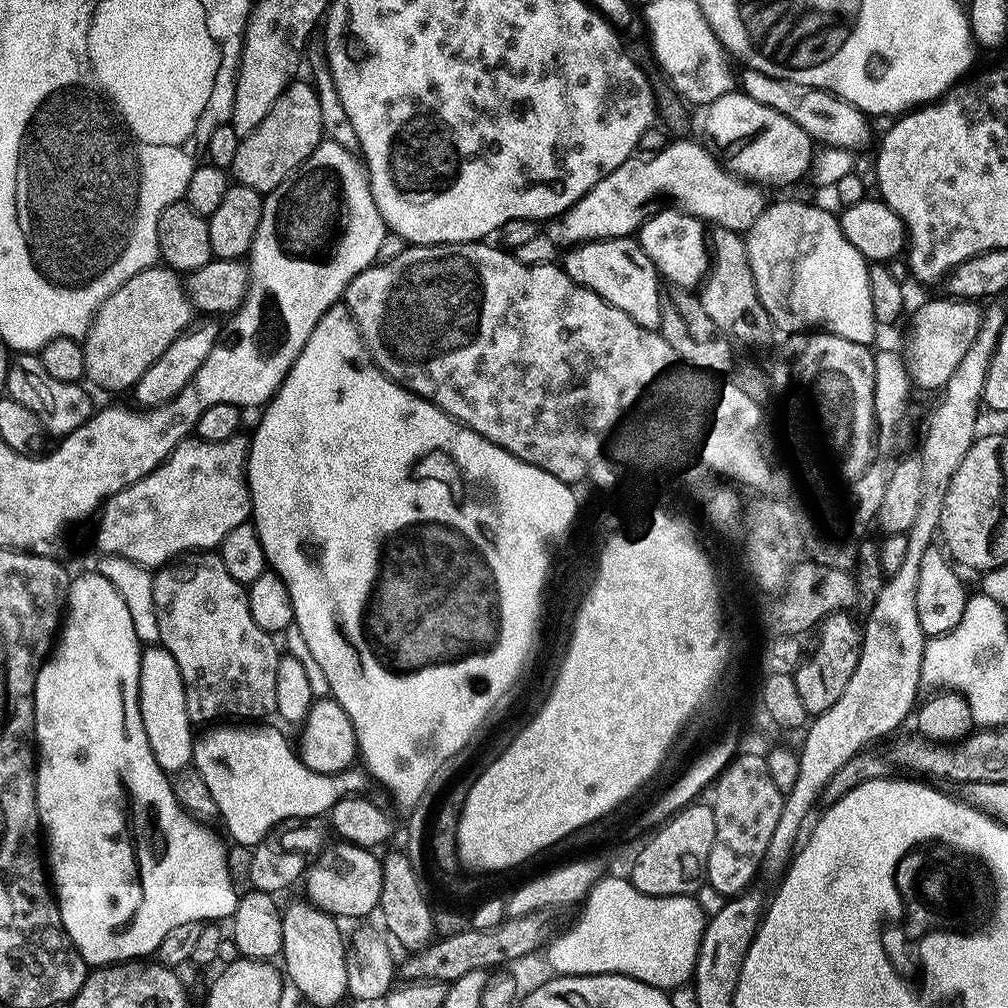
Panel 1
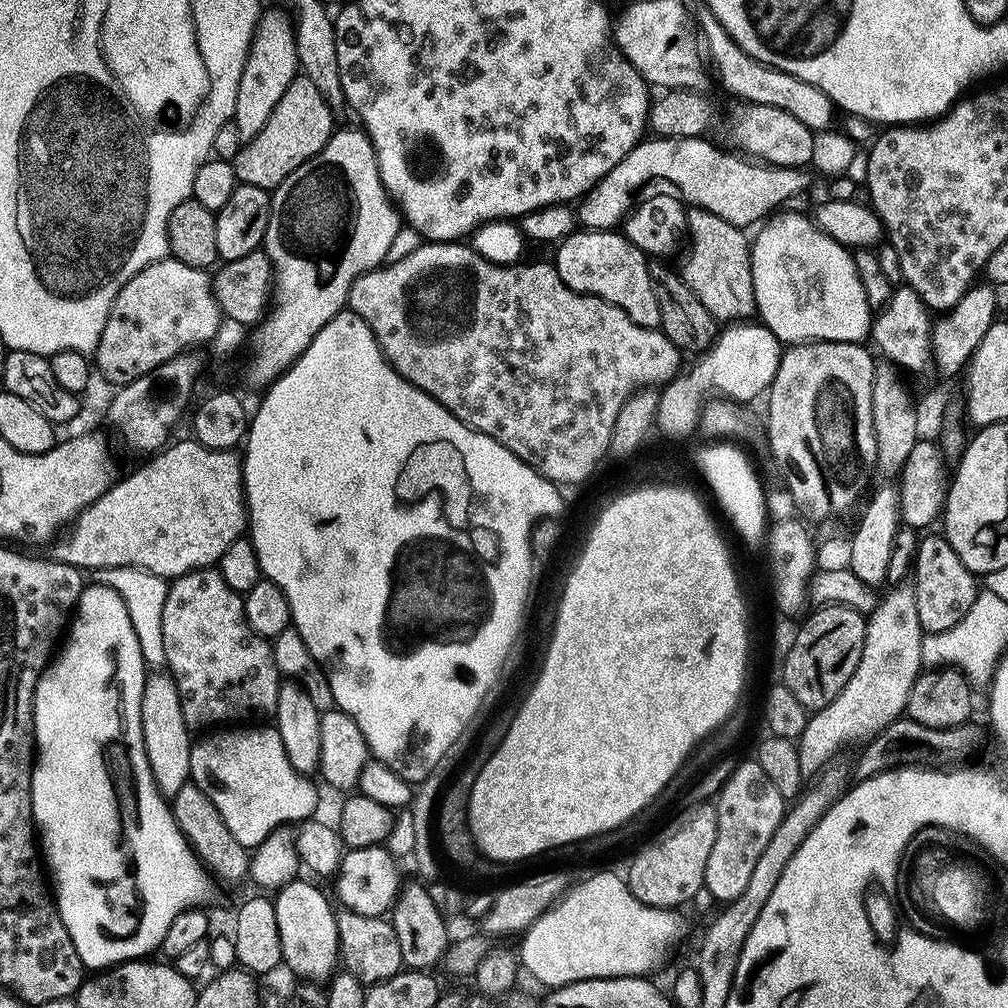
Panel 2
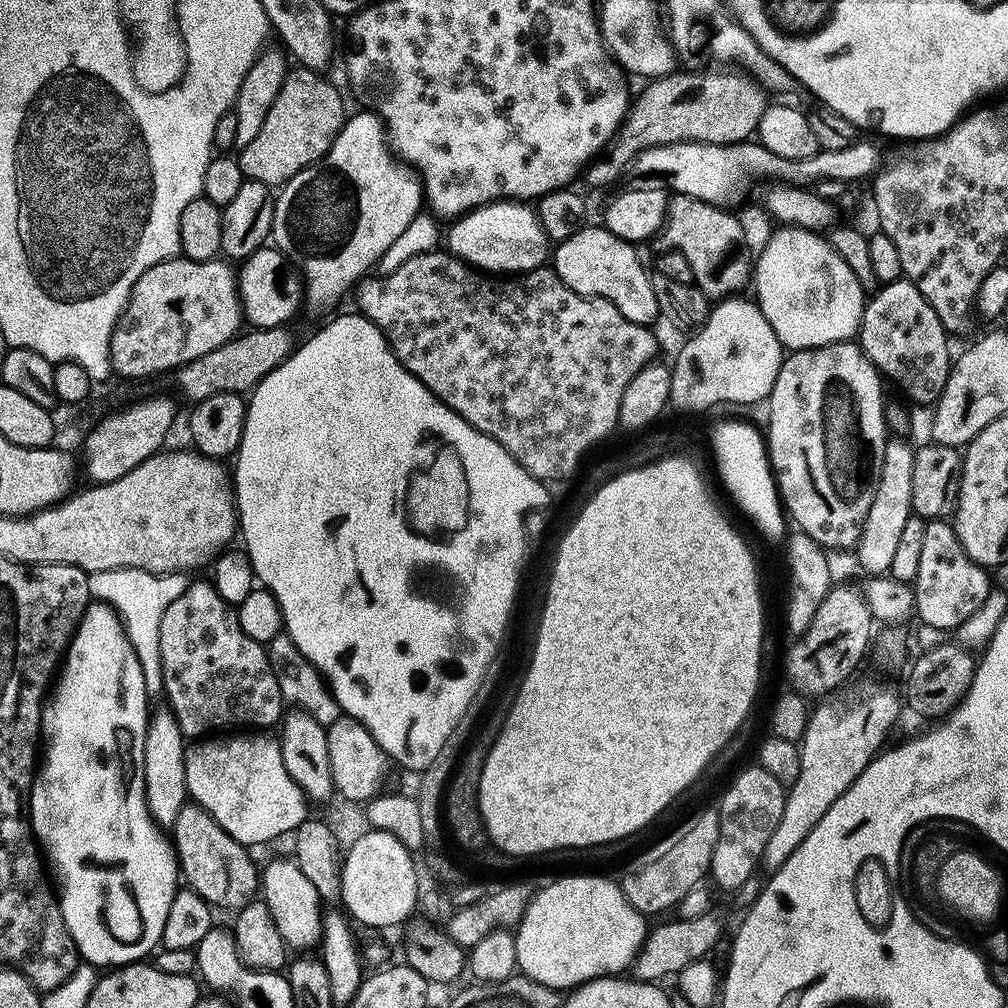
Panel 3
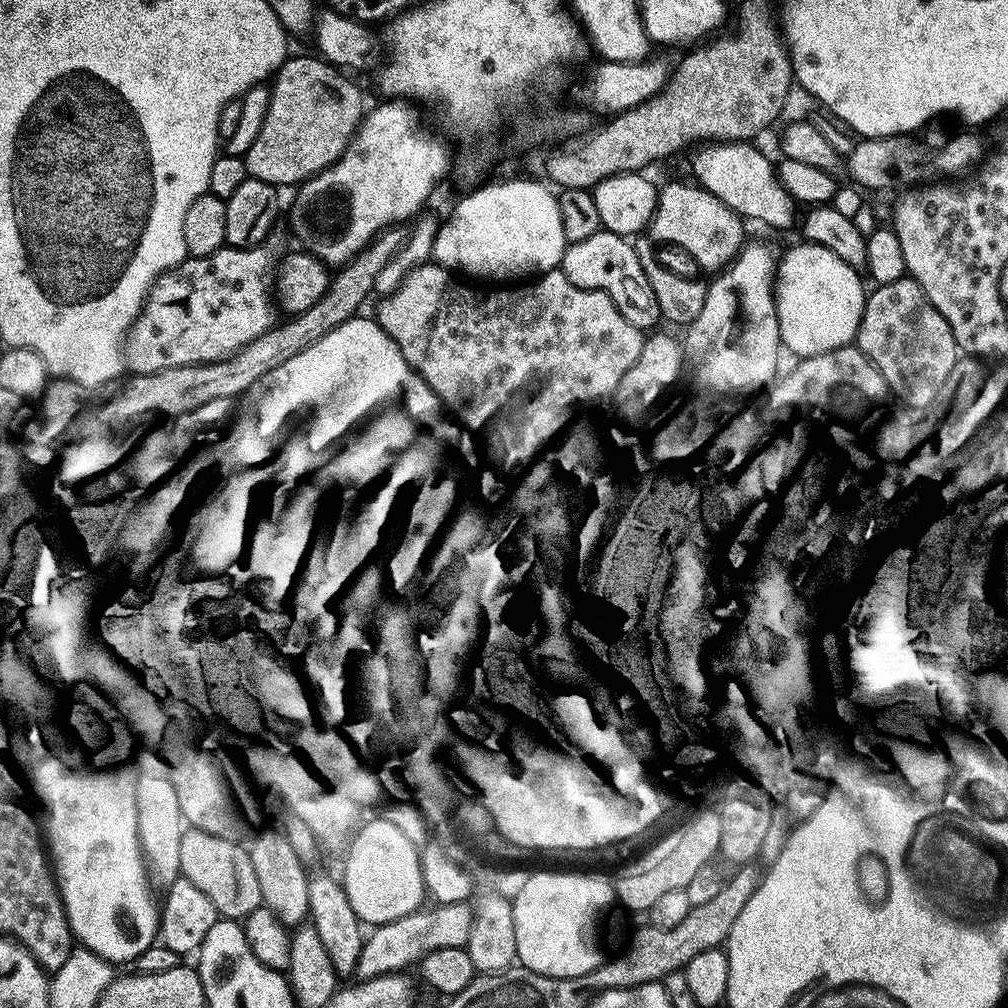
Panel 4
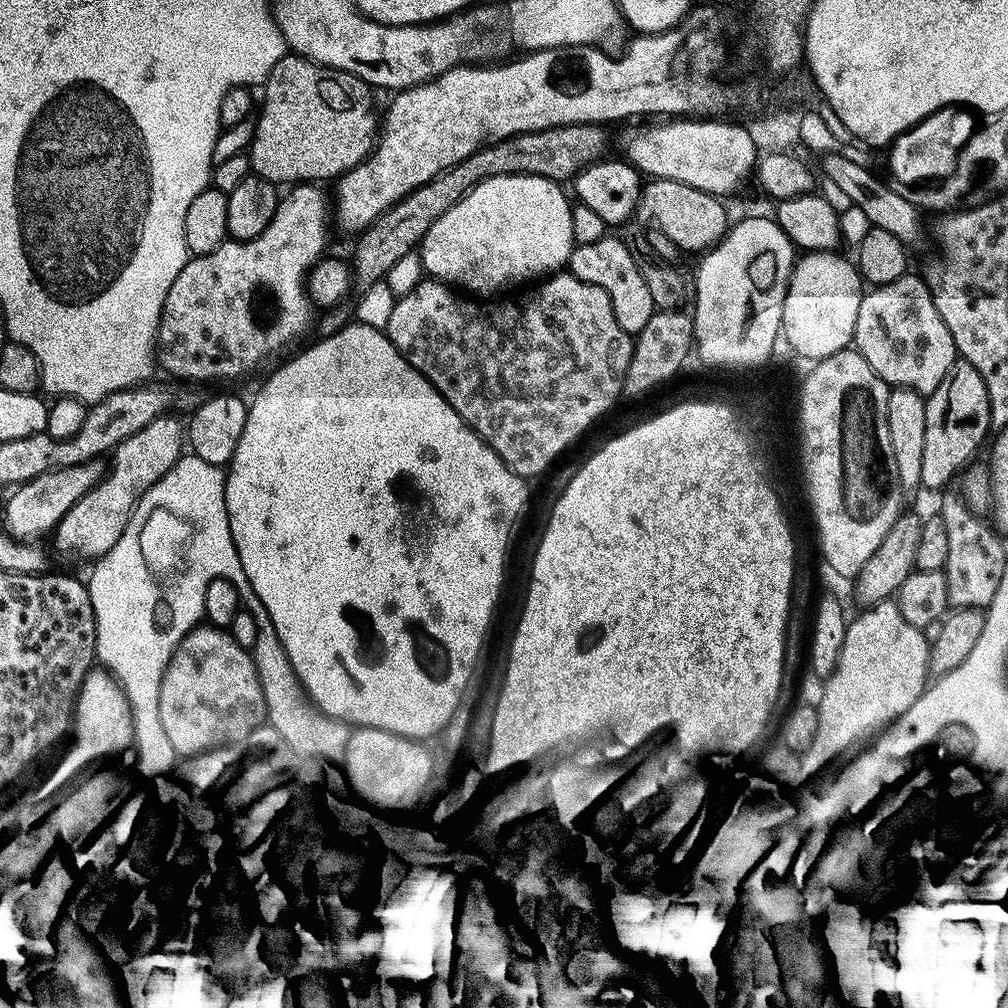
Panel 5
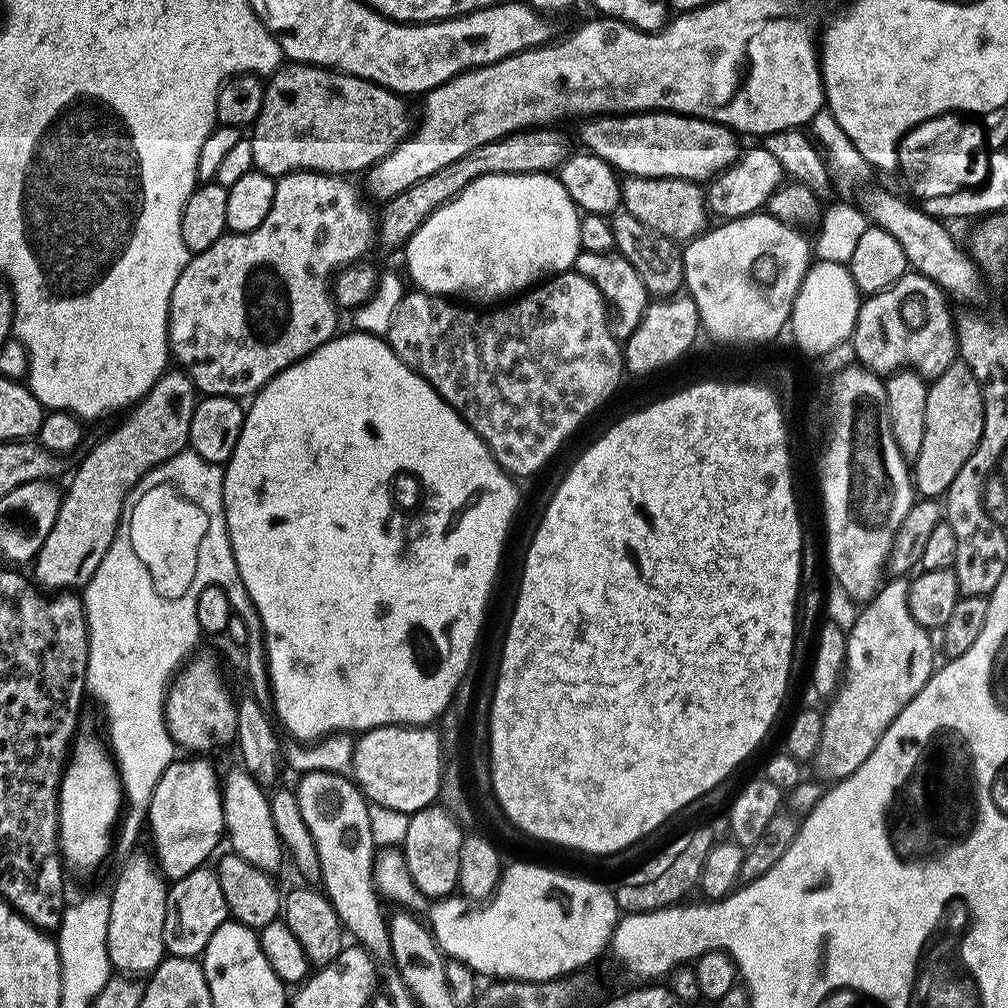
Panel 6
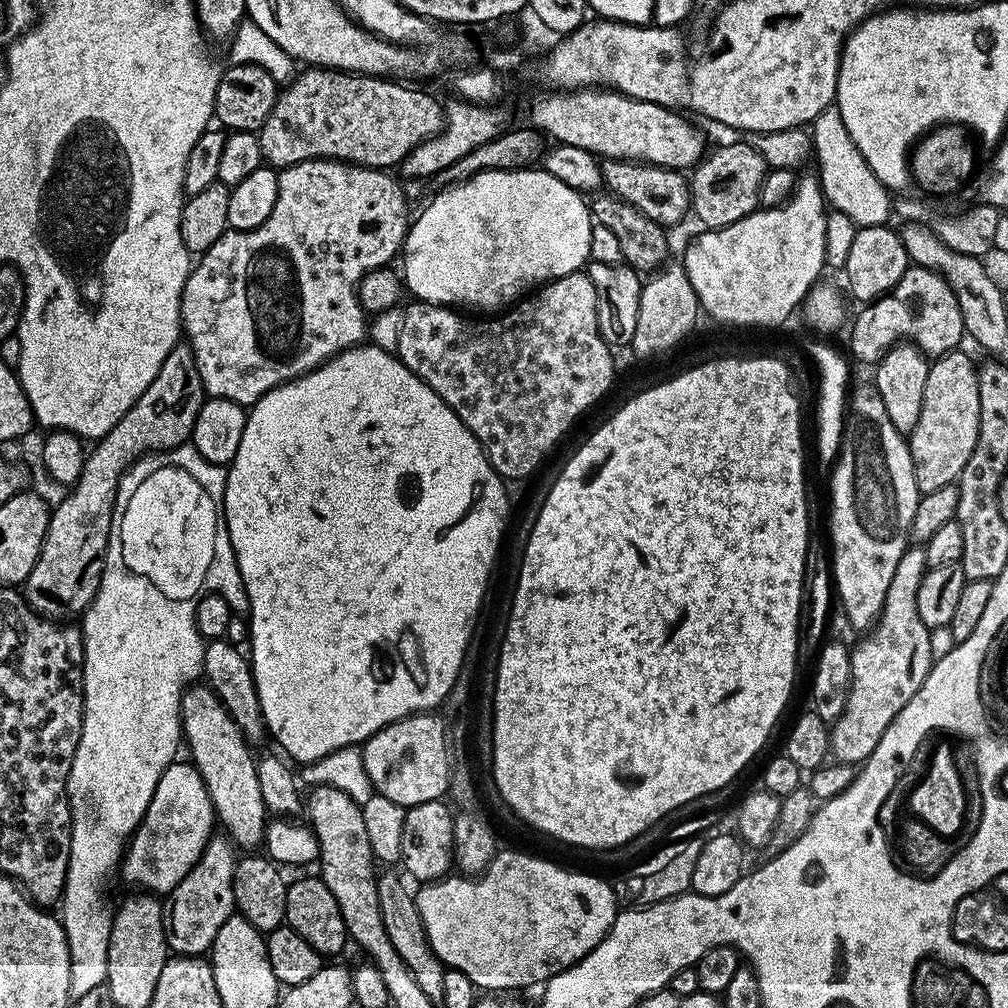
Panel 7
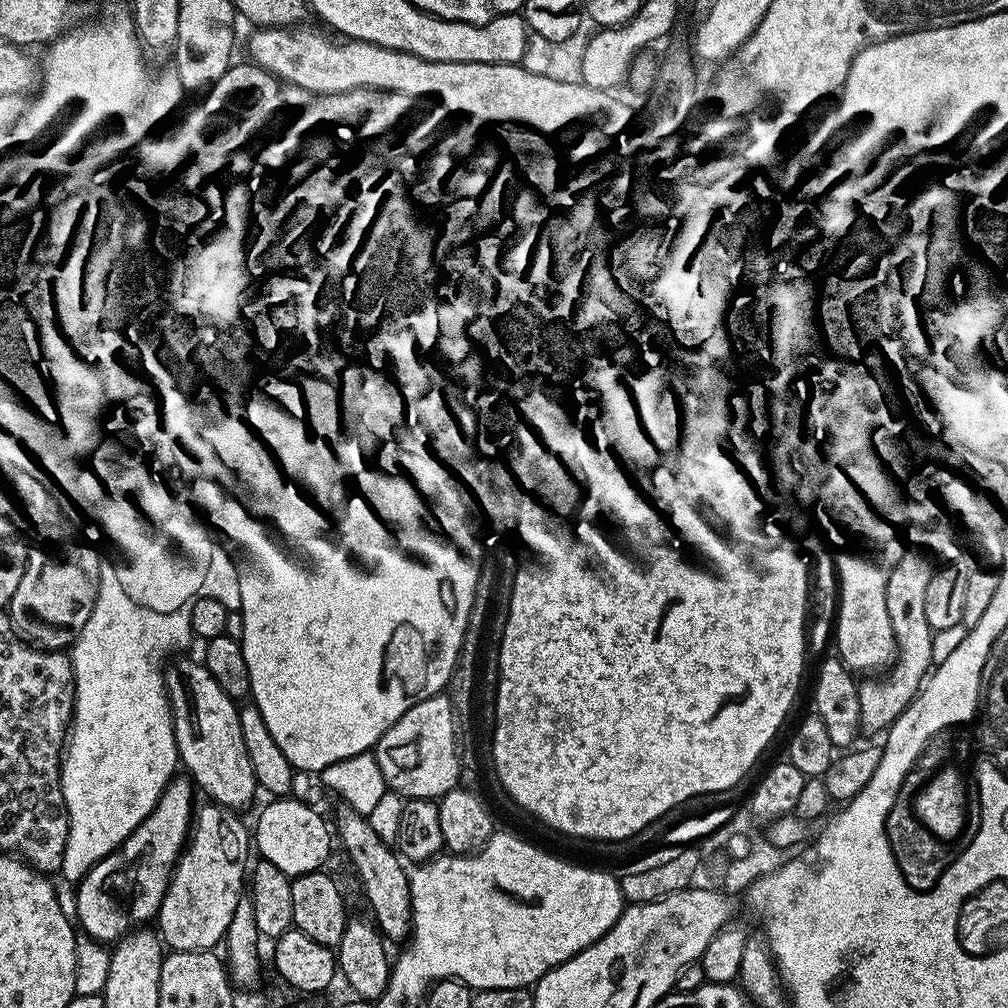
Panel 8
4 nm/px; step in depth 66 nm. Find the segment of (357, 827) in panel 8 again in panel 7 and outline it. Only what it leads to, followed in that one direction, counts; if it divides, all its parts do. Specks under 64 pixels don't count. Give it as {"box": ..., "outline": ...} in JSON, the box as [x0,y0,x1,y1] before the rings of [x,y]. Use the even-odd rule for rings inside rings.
{"box":[376,871,446,1002],"outline":[[[381,871],[376,881],[378,886],[378,910],[382,910],[382,926],[386,926],[386,934],[393,944],[394,950],[402,954],[402,962],[414,974],[414,982],[422,986],[422,990],[437,1002],[442,998],[442,978],[446,965],[434,954],[428,941],[428,935],[422,922],[422,914],[416,905],[413,889],[408,889],[392,872]]]}

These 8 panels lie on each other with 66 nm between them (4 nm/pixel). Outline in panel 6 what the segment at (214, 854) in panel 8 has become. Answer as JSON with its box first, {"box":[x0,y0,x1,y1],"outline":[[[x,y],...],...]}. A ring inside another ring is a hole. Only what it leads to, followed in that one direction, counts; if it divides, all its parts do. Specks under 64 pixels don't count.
{"box":[164,866,229,957],"outline":[[[208,866],[196,868],[169,887],[164,927],[164,950],[167,955],[199,957],[218,926],[229,919],[228,903],[222,894],[219,875],[210,869]]]}

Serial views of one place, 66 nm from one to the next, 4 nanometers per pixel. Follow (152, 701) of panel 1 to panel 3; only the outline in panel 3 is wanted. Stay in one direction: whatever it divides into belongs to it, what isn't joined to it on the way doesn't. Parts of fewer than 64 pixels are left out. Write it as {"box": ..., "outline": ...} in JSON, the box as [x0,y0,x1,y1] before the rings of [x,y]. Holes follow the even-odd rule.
{"box":[143,709,188,826],"outline":[[[155,709],[149,717],[143,746],[143,776],[148,809],[153,820],[161,826],[171,826],[186,803],[188,786],[185,781],[185,749],[186,737],[171,709]]]}

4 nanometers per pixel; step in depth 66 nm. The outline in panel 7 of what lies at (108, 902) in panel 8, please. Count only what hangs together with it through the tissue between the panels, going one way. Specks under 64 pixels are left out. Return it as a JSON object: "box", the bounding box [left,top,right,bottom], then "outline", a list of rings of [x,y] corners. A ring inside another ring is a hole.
{"box":[118,761,216,894],"outline":[[[173,761],[160,775],[154,798],[150,798],[146,814],[130,837],[118,868],[119,875],[124,875],[126,883],[137,884],[140,887],[137,889],[171,894],[204,853],[204,847],[214,835],[212,824],[216,823],[212,799],[200,772],[189,761]]]}

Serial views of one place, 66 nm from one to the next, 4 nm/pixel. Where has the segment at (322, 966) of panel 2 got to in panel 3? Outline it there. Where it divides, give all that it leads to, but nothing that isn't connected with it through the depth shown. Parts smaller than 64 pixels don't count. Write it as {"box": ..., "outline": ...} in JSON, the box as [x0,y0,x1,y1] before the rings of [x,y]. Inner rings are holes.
{"box":[262,859,324,950],"outline":[[[294,859],[272,860],[265,868],[263,866],[262,899],[266,906],[270,906],[270,914],[289,949],[312,950],[312,947],[315,949],[321,943],[324,918],[322,901],[318,890],[299,869]]]}

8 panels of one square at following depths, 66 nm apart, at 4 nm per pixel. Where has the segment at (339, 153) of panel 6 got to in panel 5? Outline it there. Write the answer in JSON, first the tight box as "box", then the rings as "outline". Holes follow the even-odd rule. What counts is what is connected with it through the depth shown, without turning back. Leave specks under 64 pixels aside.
{"box":[250,54,378,186],"outline":[[[286,54],[270,70],[262,91],[264,105],[260,108],[260,117],[255,117],[254,120],[250,168],[263,180],[271,180],[277,186],[324,182],[320,180],[332,182],[359,164],[373,147],[378,132],[378,112],[376,116],[372,109],[372,100],[368,97],[369,85],[354,74],[315,64],[305,56]]]}

